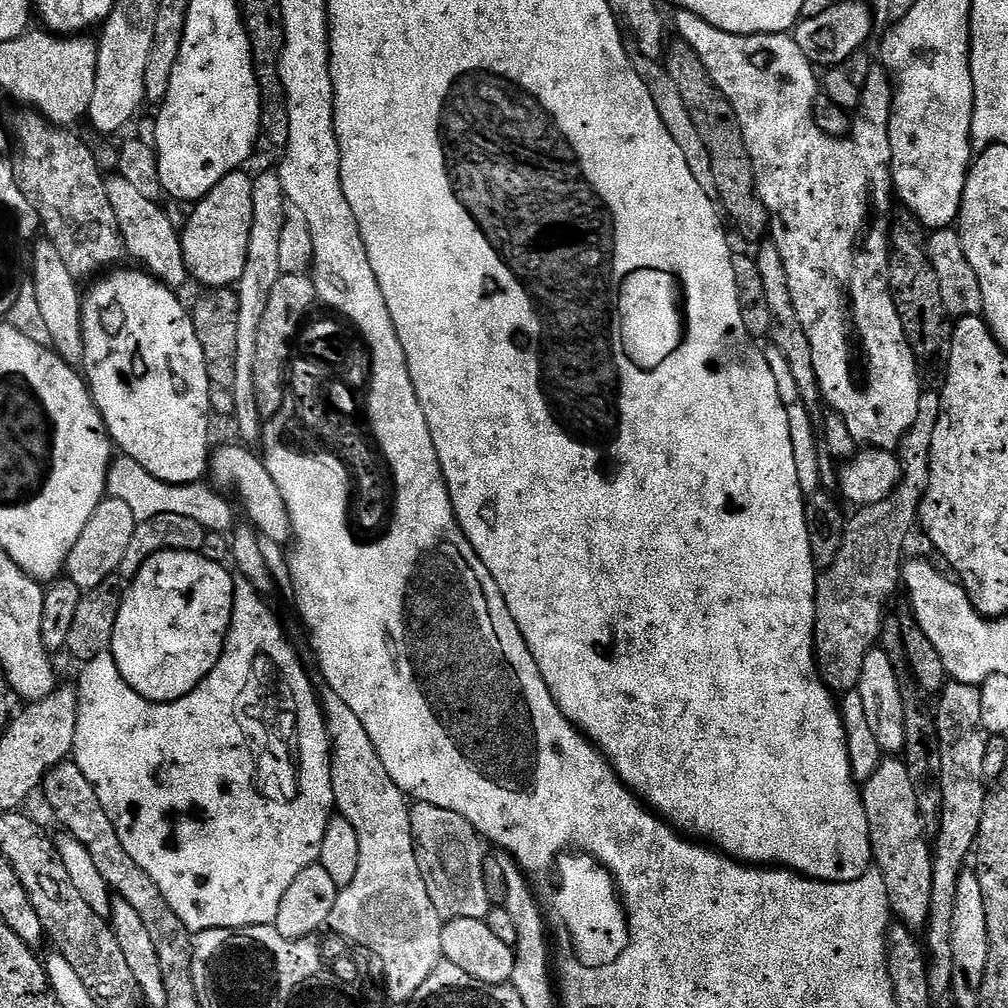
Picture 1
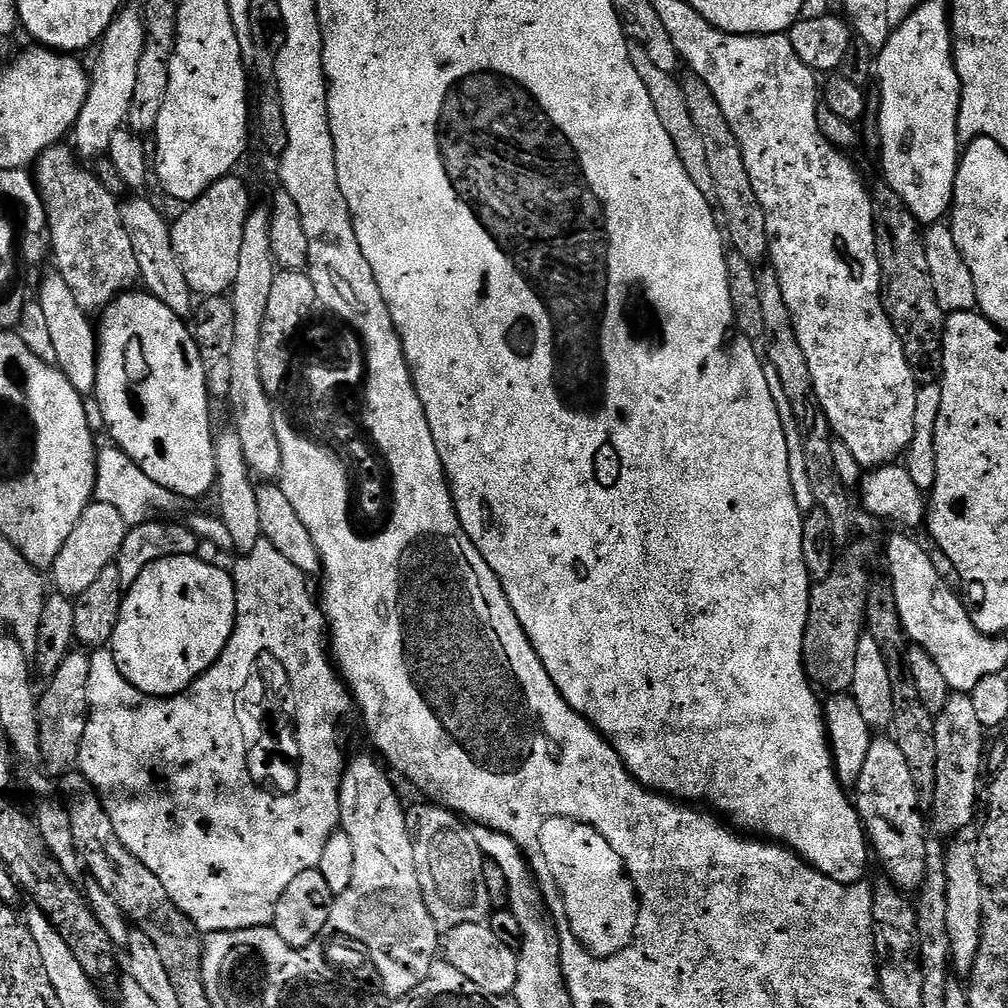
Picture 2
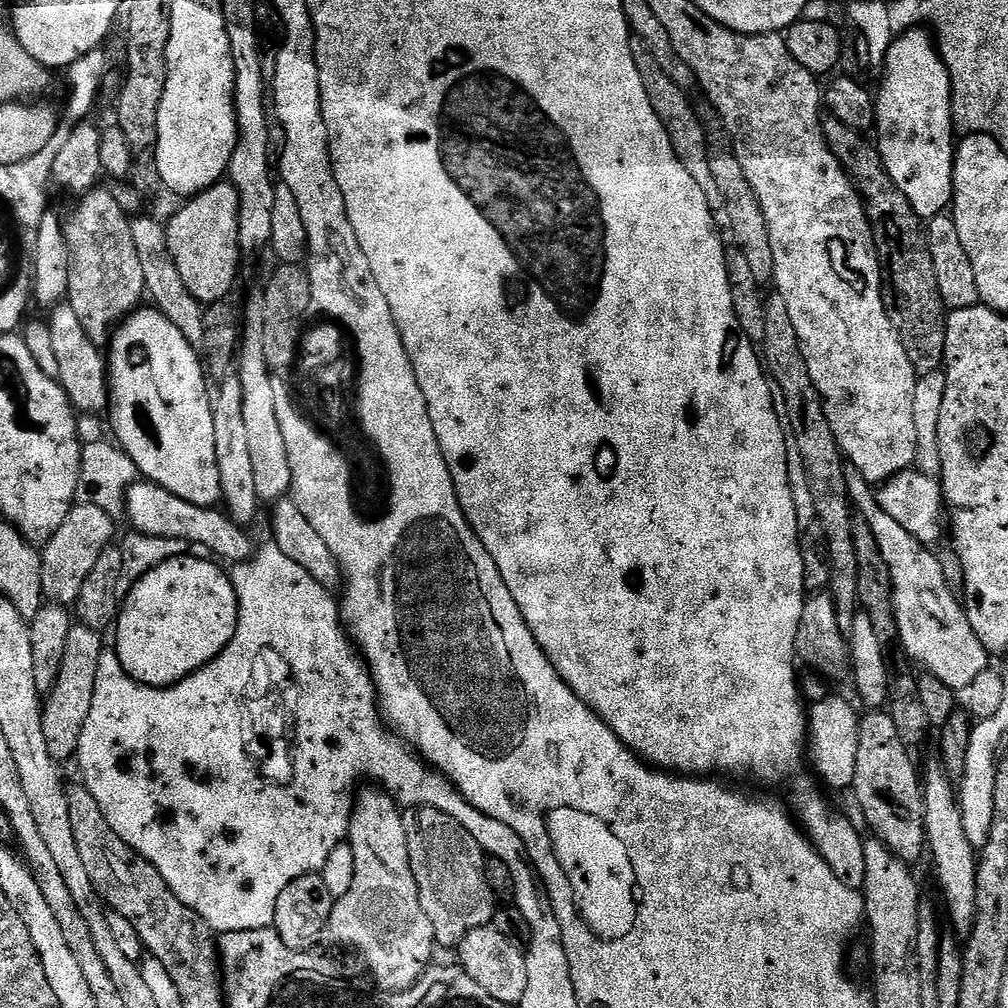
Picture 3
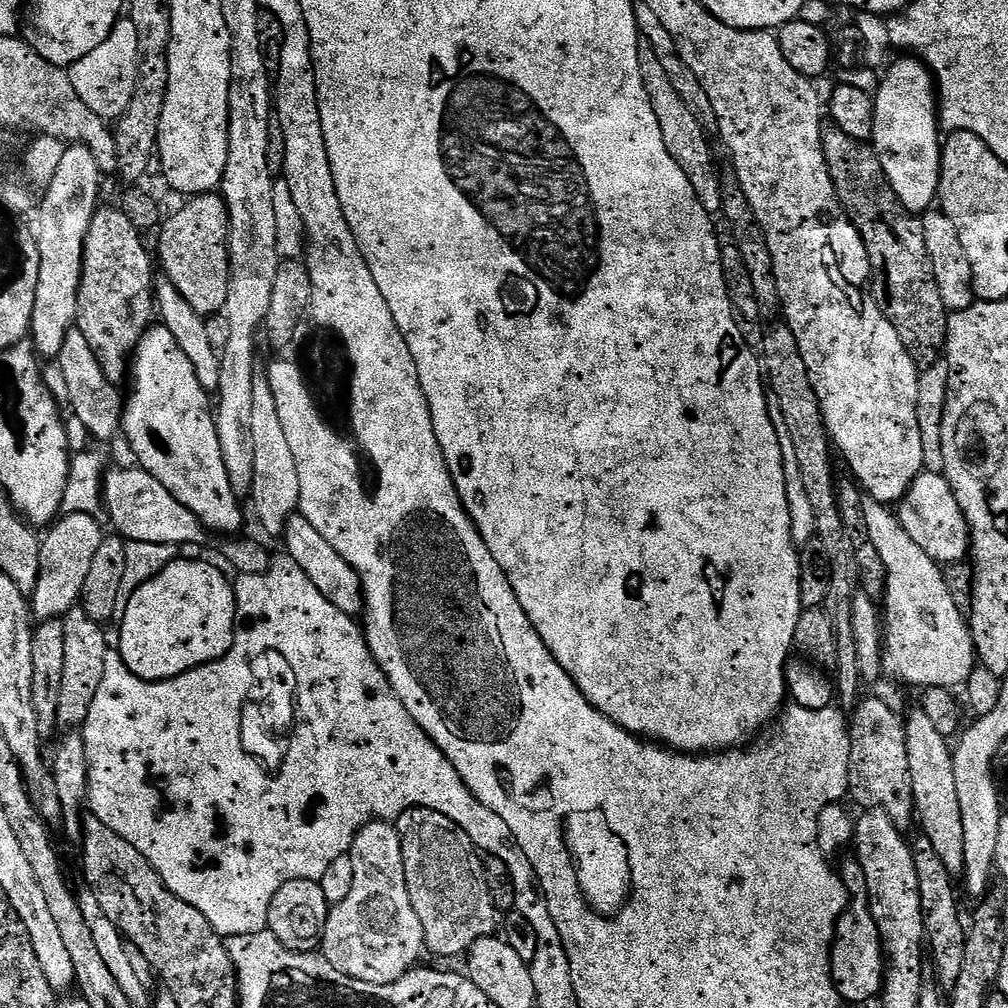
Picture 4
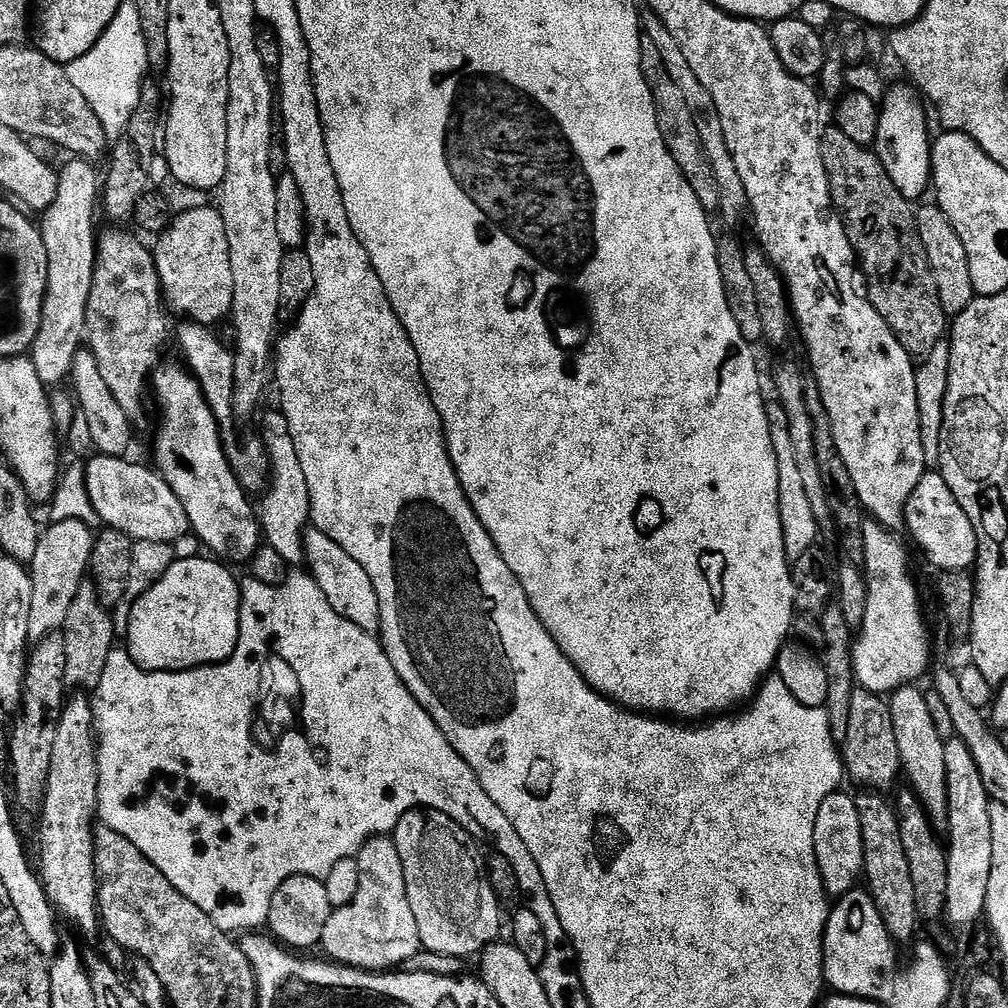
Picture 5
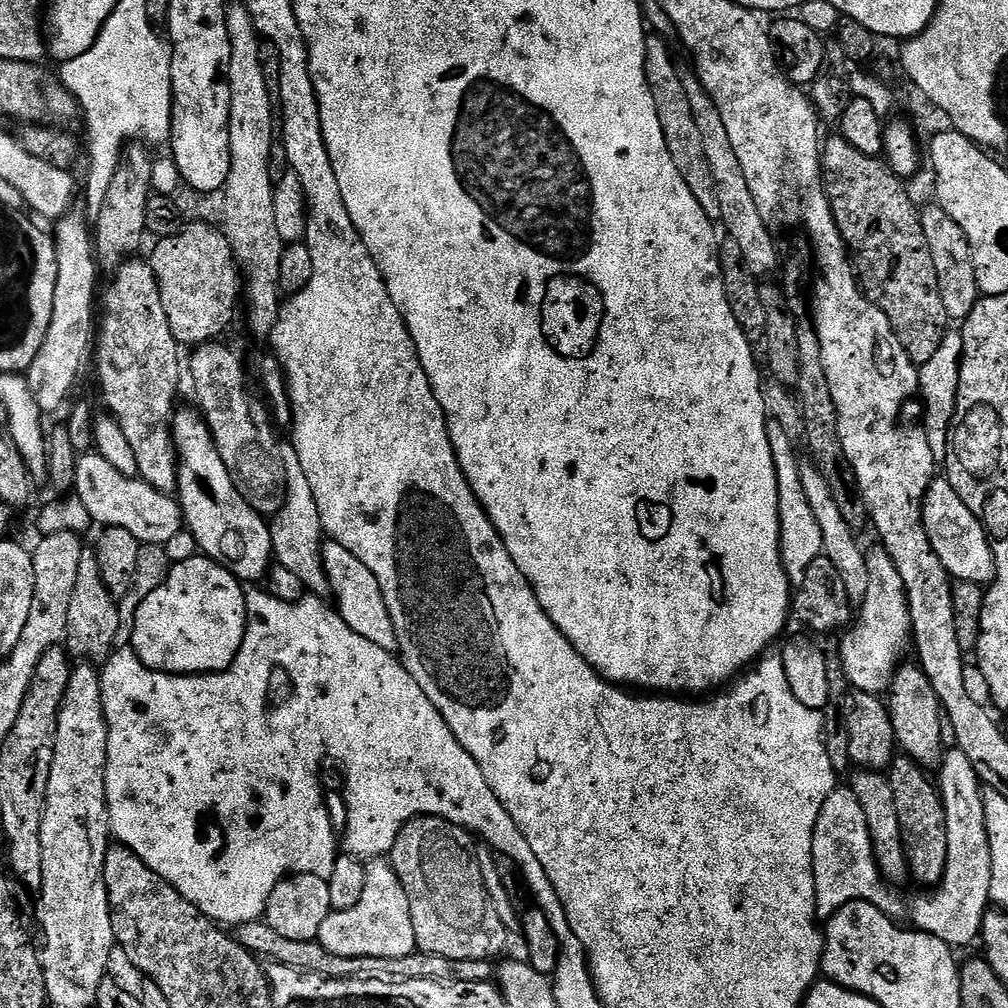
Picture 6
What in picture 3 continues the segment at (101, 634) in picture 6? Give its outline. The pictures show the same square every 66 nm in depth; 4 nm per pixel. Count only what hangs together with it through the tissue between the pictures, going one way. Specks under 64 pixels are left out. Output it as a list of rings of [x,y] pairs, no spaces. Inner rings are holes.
[[[73,623],[70,638],[66,638],[66,654],[62,658],[62,670],[58,670],[58,682],[43,701],[42,730],[46,734],[46,746],[50,746],[50,754],[57,762],[71,761],[75,757],[82,726],[86,726],[86,718],[90,718],[98,658],[106,651],[106,644],[100,640],[103,640],[101,633],[90,630],[85,624]]]

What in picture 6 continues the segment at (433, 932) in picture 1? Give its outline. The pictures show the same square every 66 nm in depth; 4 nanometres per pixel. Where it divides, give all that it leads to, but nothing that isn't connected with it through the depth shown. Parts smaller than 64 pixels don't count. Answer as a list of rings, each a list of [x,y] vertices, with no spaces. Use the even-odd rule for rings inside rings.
[[[372,858],[364,864],[366,890],[358,898],[358,906],[350,910],[331,911],[322,922],[318,942],[342,958],[402,958],[417,951],[414,938],[414,922],[410,918],[410,902],[406,890],[392,869],[391,863],[384,858]]]

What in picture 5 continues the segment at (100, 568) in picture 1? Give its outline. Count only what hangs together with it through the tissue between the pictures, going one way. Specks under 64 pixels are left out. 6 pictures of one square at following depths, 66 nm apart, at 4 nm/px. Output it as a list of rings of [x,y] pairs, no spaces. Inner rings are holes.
[[[81,521],[52,522],[48,526],[43,529],[38,550],[30,565],[33,601],[30,605],[28,638],[32,642],[63,629],[66,614],[70,614],[70,605],[74,603],[74,594],[78,594],[80,587],[86,583],[96,545],[96,536],[91,532],[93,529]]]

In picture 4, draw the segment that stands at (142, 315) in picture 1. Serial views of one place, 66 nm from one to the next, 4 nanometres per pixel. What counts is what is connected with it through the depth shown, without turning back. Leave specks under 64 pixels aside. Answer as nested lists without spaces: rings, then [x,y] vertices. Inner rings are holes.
[[[153,326],[145,332],[144,337],[140,339],[140,345],[136,347],[136,351],[130,361],[130,384],[132,380],[132,388],[136,393],[132,397],[128,396],[124,405],[123,418],[123,435],[128,435],[128,444],[132,447],[132,452],[137,456],[139,467],[149,472],[154,478],[158,478],[158,482],[162,482],[162,486],[166,486],[166,490],[170,490],[170,494],[174,494],[174,498],[178,498],[178,502],[182,502],[182,506],[186,506],[186,510],[190,510],[199,520],[203,521],[205,529],[216,532],[224,532],[220,534],[236,534],[240,527],[244,524],[244,512],[240,509],[242,504],[241,497],[236,495],[234,486],[230,484],[230,474],[226,472],[226,462],[222,458],[222,446],[218,442],[218,430],[216,429],[216,418],[214,415],[213,401],[208,401],[210,396],[209,389],[202,386],[202,382],[198,380],[198,374],[194,368],[194,362],[190,362],[190,358],[186,356],[186,350],[182,350],[182,346],[178,344],[178,338],[174,338],[174,334],[163,326]]]

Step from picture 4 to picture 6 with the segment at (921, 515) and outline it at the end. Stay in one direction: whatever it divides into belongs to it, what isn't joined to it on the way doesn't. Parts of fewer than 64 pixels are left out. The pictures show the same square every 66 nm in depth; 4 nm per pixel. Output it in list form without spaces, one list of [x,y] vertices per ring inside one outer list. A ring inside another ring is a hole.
[[[946,478],[933,479],[924,495],[924,529],[930,538],[930,546],[934,546],[934,554],[946,566],[948,575],[953,581],[976,583],[981,586],[991,584],[996,574],[996,563],[992,553],[992,541],[988,533],[971,510],[958,498],[954,486]]]

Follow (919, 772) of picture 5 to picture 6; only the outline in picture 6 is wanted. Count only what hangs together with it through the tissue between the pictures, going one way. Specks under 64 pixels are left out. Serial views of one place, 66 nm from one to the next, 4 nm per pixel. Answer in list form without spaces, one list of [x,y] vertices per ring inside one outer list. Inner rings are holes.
[[[901,663],[892,675],[892,683],[888,685],[886,703],[890,722],[894,726],[899,751],[932,770],[942,759],[940,739],[946,736],[946,728],[942,723],[942,709],[938,702],[938,694],[934,694],[934,686],[930,686],[930,678],[926,678],[924,671],[915,663],[908,663]]]

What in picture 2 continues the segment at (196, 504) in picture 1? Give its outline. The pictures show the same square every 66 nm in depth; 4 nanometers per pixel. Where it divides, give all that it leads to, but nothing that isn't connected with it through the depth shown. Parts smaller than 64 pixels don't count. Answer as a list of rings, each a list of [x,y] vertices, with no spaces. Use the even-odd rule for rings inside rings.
[[[108,444],[97,451],[95,490],[93,492],[97,503],[114,506],[122,514],[129,527],[136,527],[144,523],[154,513],[176,512],[186,506],[186,500],[173,491],[159,486],[152,478],[143,473],[132,458],[116,445]]]

